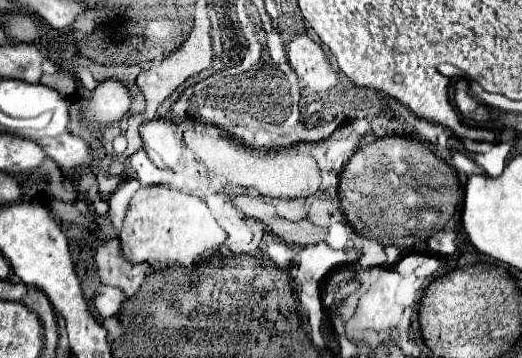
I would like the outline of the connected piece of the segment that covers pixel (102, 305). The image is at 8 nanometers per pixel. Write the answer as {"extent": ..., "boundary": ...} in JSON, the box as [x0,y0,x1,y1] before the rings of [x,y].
{"extent":[95,286,125,318],"boundary":[[[101,286],[99,294],[95,296],[95,308],[99,312],[99,316],[109,318],[113,314],[117,314],[121,302],[125,300],[125,294],[113,286]]]}

